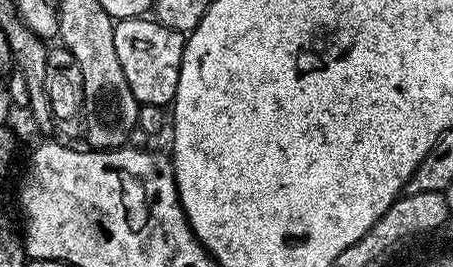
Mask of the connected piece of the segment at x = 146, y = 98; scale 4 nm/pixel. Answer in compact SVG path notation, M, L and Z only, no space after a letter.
M145 16L120 19L113 27L115 52L123 67L123 76L127 76L127 84L131 84L131 96L135 96L137 103L142 107L168 107L179 84L186 35L180 30L167 28L162 22L149 20Z

